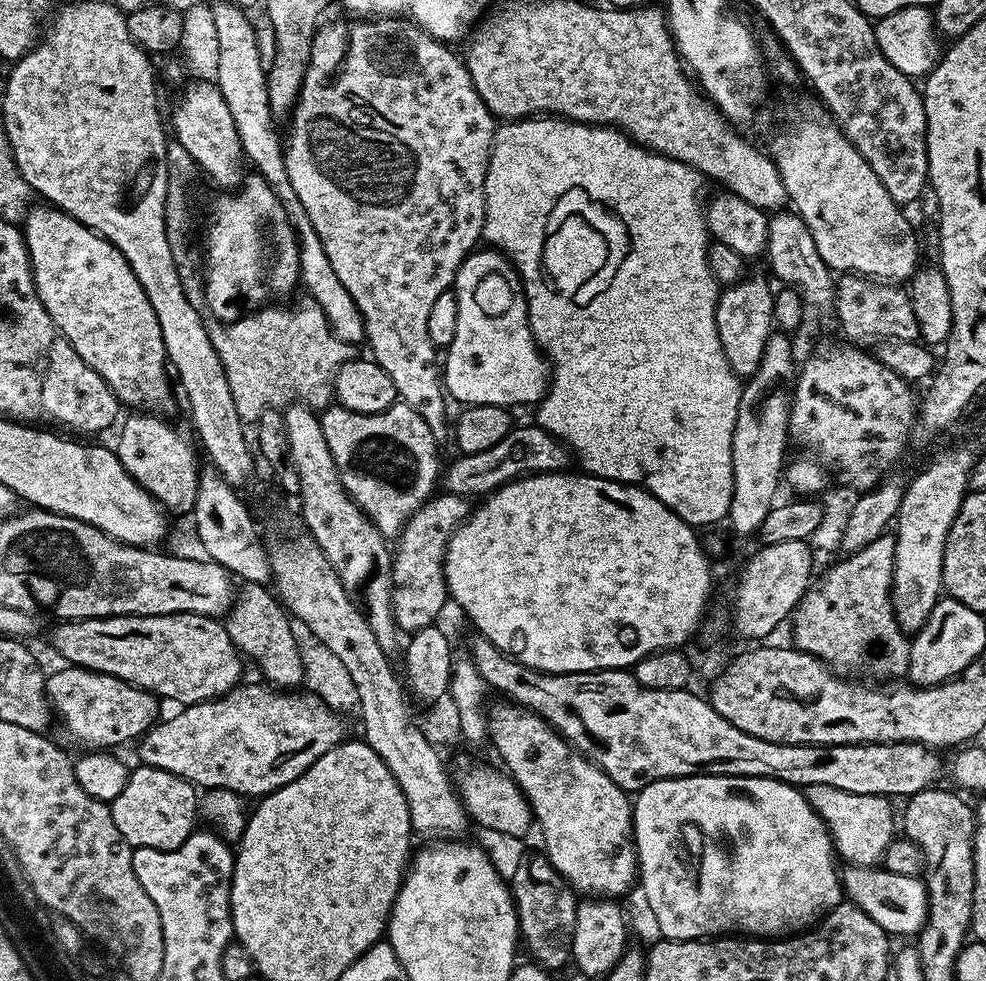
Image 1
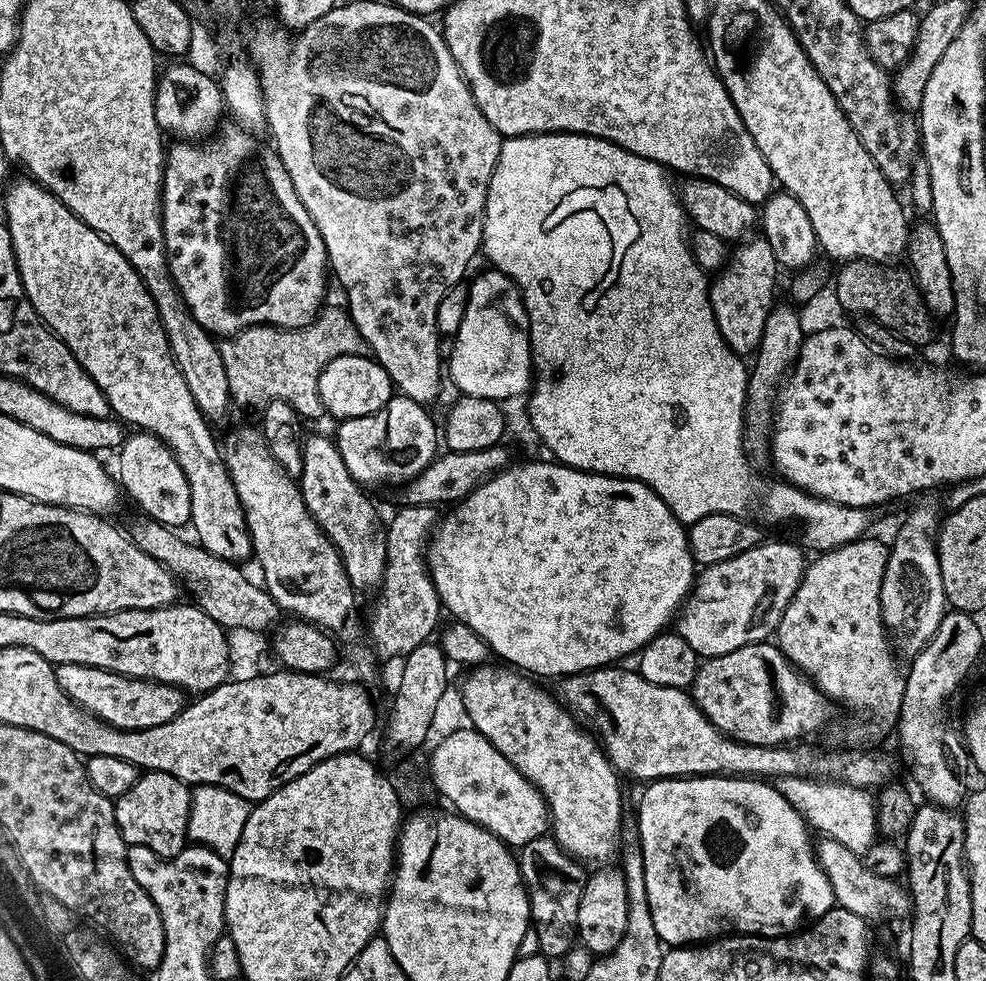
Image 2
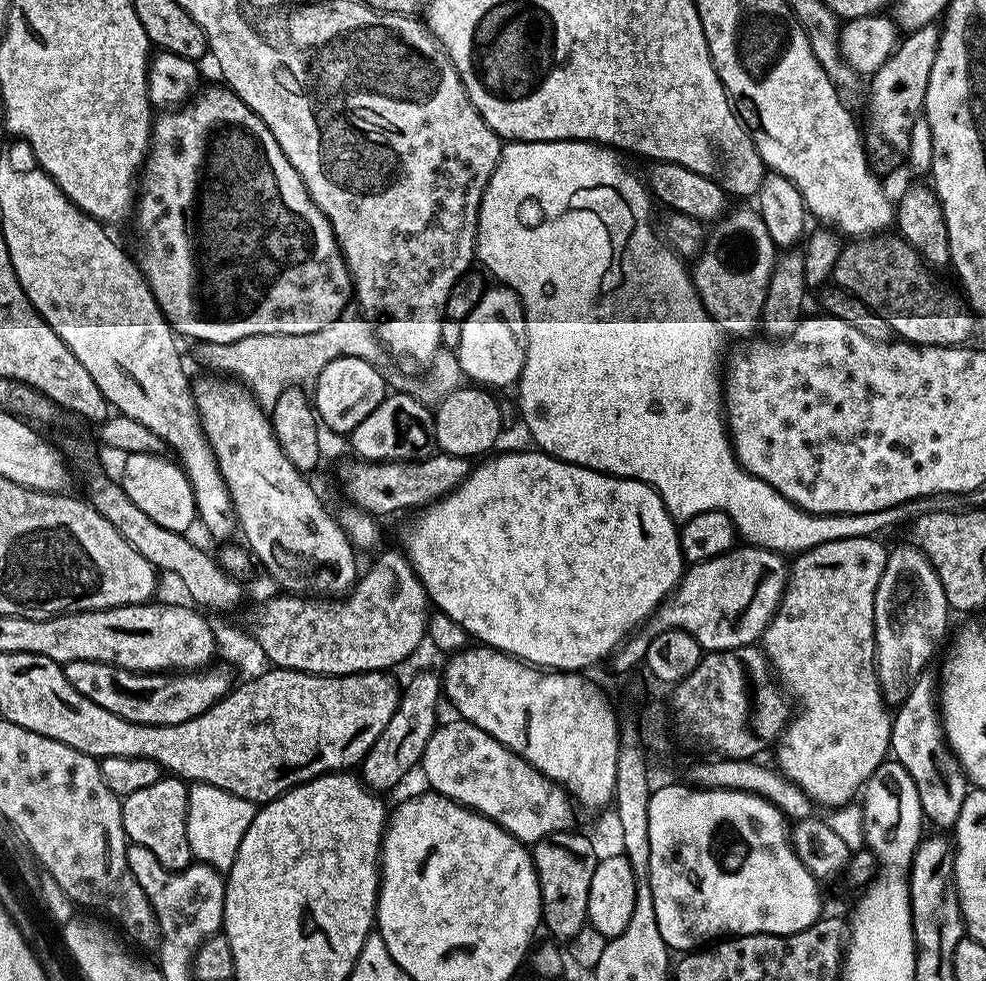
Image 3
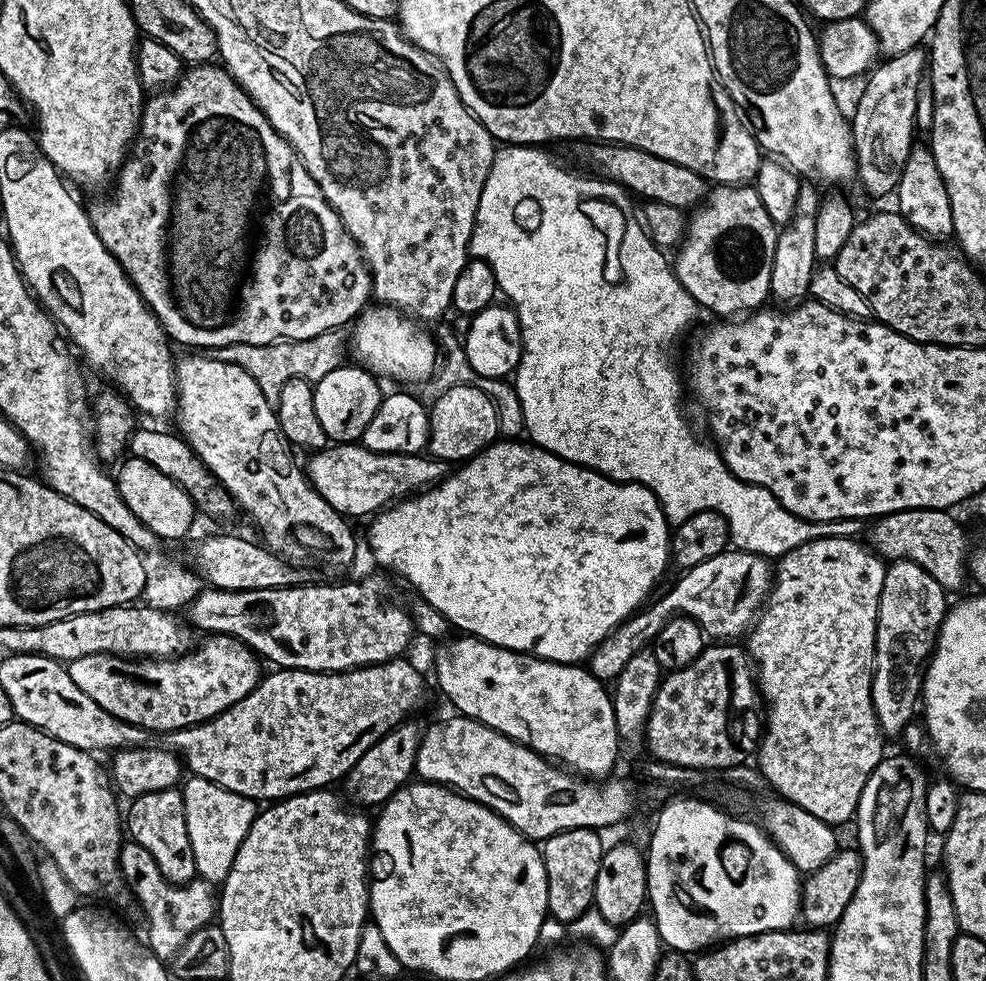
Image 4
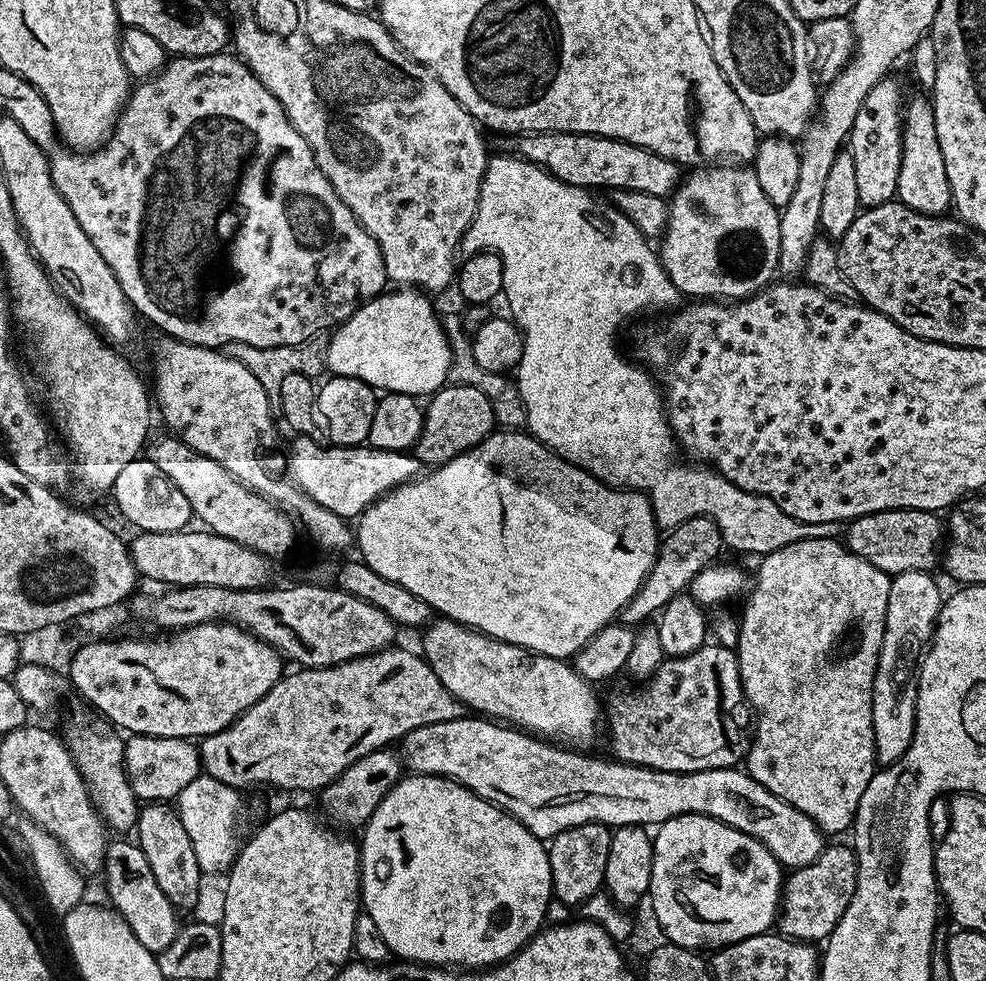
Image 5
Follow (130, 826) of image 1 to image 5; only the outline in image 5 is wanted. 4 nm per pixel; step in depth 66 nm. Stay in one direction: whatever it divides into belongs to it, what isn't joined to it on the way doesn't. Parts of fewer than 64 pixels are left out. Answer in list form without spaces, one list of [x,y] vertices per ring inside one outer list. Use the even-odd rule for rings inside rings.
[[[168,802],[145,803],[137,815],[134,836],[142,854],[146,854],[146,862],[150,862],[150,871],[158,881],[162,894],[170,898],[177,910],[192,910],[198,902],[201,871],[194,844],[190,842],[190,835],[186,834],[186,829],[182,826],[177,809]]]

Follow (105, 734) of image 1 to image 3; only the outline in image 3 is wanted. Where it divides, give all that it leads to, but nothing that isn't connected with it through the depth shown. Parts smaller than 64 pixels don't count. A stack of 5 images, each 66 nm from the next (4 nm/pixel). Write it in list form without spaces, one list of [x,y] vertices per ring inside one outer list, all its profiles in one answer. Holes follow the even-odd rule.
[[[79,660],[63,665],[66,678],[90,702],[98,702],[102,710],[118,714],[139,724],[177,724],[198,718],[210,706],[227,694],[234,684],[234,676],[227,667],[209,666],[195,672],[165,674],[163,672],[131,672],[113,664]]]

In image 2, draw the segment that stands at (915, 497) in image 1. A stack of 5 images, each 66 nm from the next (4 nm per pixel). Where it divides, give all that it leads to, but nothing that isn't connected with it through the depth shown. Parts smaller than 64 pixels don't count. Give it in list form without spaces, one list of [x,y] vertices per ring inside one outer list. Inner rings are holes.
[[[920,504],[897,530],[896,541],[891,541],[886,562],[886,574],[882,578],[880,609],[882,622],[897,657],[913,658],[928,640],[934,638],[946,613],[944,587],[940,573],[940,559],[934,539],[938,531],[938,516],[932,504]]]

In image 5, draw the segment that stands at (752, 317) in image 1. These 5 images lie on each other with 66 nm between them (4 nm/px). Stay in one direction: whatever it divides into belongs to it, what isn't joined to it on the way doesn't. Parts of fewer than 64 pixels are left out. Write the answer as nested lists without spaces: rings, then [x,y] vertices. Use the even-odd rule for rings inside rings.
[[[700,166],[697,172],[692,172],[683,177],[676,185],[676,191],[672,193],[668,203],[668,227],[665,228],[662,239],[658,244],[658,255],[660,264],[666,270],[670,282],[685,297],[688,298],[711,298],[717,302],[735,302],[745,300],[748,296],[753,296],[761,288],[767,288],[773,283],[780,266],[780,212],[766,198],[766,193],[762,191],[762,186],[758,186],[758,178],[755,171],[748,166]]]

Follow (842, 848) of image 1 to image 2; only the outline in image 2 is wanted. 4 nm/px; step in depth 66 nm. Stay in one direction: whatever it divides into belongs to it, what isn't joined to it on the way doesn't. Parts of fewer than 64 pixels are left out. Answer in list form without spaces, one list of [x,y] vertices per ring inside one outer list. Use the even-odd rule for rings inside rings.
[[[777,776],[774,783],[778,794],[782,794],[782,798],[786,798],[794,810],[798,810],[813,833],[834,838],[834,842],[842,842],[846,850],[854,850],[857,854],[863,854],[872,844],[877,843],[878,800],[869,789],[806,776]]]

